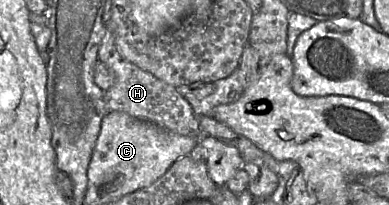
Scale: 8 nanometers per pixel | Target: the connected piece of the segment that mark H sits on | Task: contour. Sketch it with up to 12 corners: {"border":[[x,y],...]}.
{"border":[[106,29],[98,60],[122,111],[199,142],[198,116],[174,86],[124,59]]}

